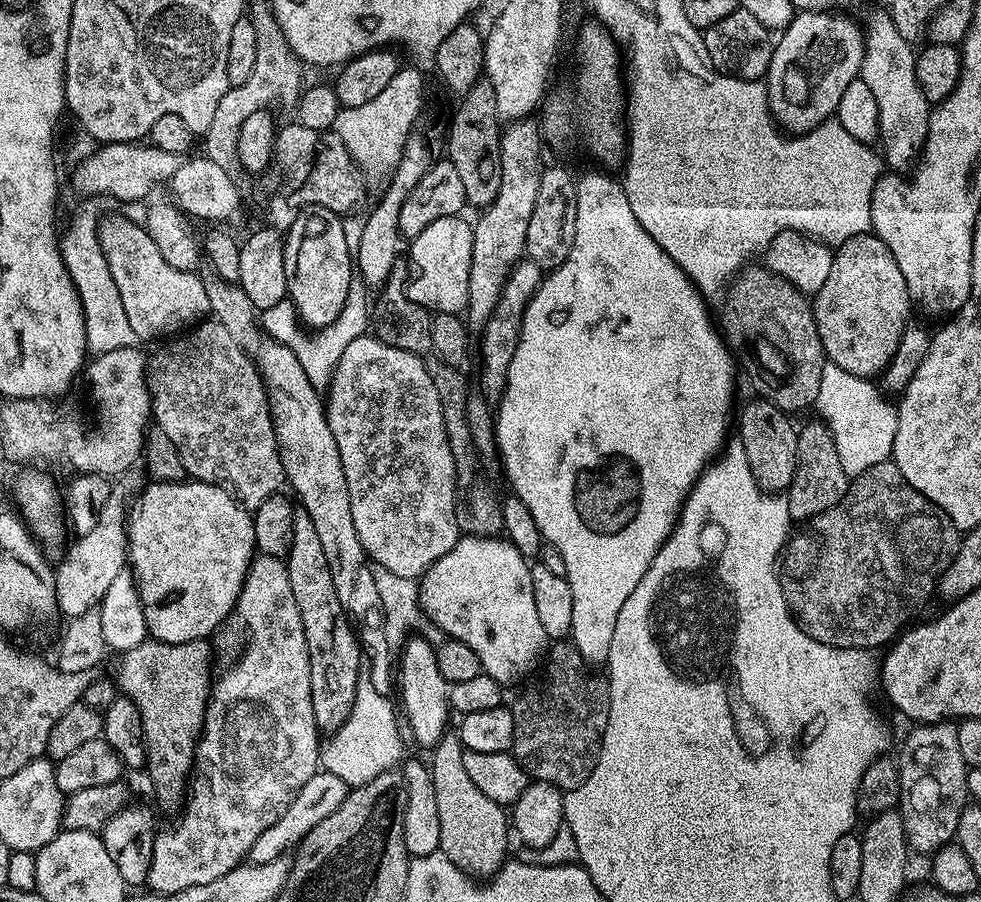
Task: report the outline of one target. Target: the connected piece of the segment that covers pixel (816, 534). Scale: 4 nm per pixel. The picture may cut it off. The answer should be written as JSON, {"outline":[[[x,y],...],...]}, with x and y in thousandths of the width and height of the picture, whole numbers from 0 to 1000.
{"outline":[[[908,509],[888,517],[877,528],[872,529],[865,535],[862,548],[853,559],[846,561],[846,565],[834,570],[829,576],[823,578],[817,585],[820,586],[813,592],[811,590],[799,604],[798,613],[793,622],[793,642],[797,650],[797,659],[801,663],[803,677],[811,686],[812,694],[822,703],[826,703],[826,707],[839,714],[845,714],[848,718],[897,721],[908,715],[923,693],[927,691],[925,687],[933,678],[940,677],[945,672],[946,664],[952,661],[958,646],[958,637],[965,632],[968,623],[975,620],[981,598],[980,586],[975,585],[964,569],[956,561],[952,561],[952,557],[948,557],[943,550],[936,548],[936,543],[932,543],[932,539],[928,539],[928,534],[924,534],[924,530],[919,530],[919,521],[915,521],[915,517]]]}

